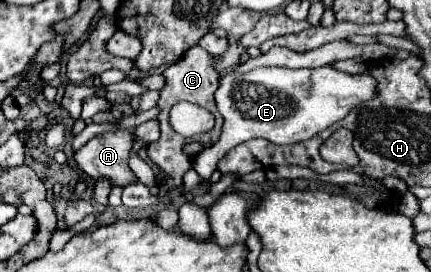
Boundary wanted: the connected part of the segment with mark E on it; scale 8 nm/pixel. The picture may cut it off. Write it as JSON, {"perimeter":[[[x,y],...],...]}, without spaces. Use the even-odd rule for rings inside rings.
{"perimeter":[[[257,67],[249,73],[239,73],[231,69],[219,79],[219,87],[215,91],[217,109],[225,119],[223,133],[215,145],[197,155],[193,169],[203,181],[207,181],[217,169],[217,161],[229,149],[233,149],[233,145],[239,145],[253,137],[263,137],[275,145],[293,145],[299,141],[307,141],[345,117],[349,109],[373,97],[375,85],[377,83],[373,83],[373,79],[365,73],[349,75],[331,67]]]}

